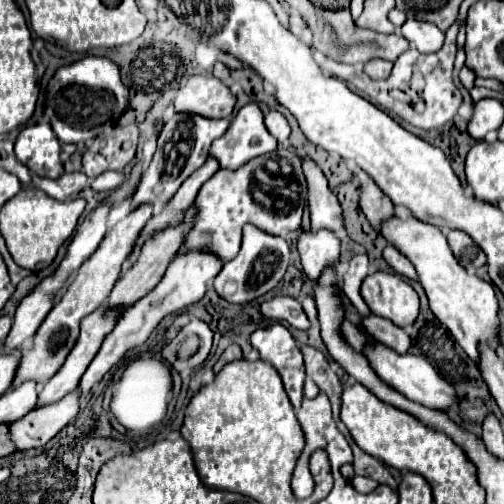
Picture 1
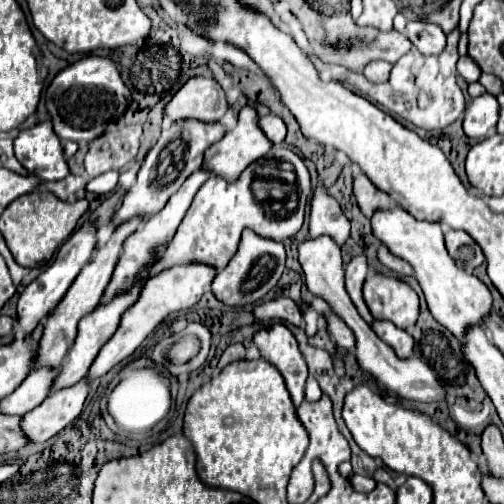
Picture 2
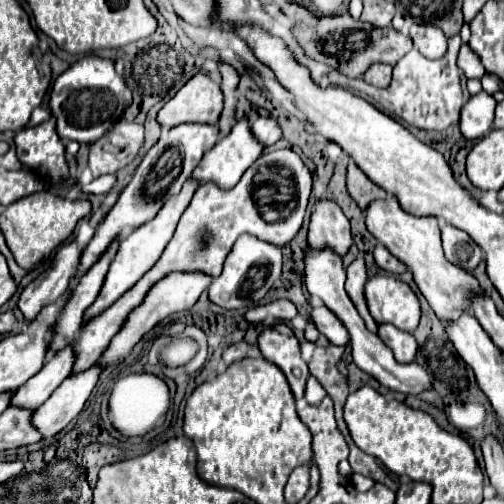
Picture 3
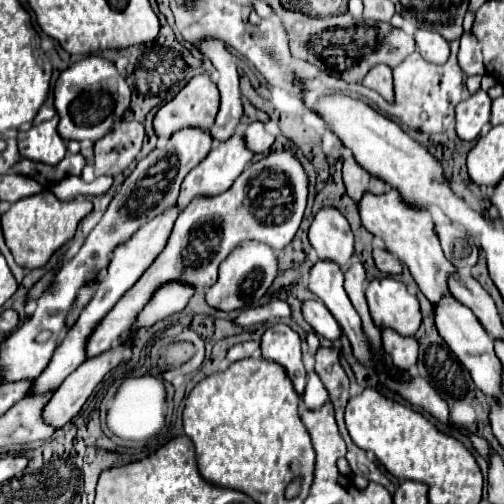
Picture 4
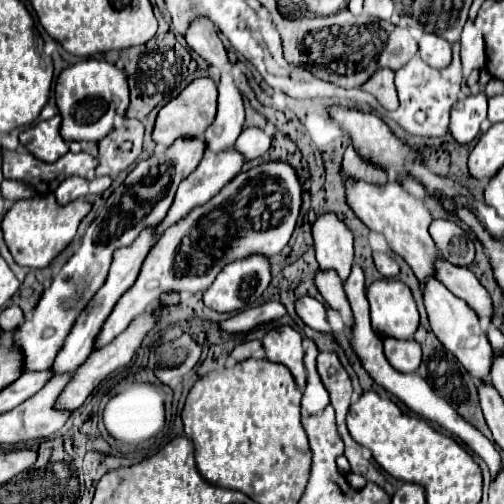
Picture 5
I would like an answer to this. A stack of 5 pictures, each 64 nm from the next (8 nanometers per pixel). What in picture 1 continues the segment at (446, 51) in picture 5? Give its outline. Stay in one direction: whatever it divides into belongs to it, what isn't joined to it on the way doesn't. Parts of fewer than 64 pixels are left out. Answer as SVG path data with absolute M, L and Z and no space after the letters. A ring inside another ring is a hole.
M406 20L400 32L406 36L408 42L412 42L422 54L438 52L444 44L444 32L436 28L434 24L420 22L420 20Z

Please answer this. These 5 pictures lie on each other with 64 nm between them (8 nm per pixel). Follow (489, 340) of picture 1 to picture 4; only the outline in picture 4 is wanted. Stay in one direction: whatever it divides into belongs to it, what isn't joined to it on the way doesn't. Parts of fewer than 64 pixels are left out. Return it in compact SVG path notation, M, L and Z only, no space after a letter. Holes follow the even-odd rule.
M394 188L386 190L380 196L364 192L364 196L356 202L356 206L358 206L364 228L370 230L374 236L384 238L386 248L390 252L394 252L398 256L398 260L408 266L408 270L412 272L412 276L414 276L416 284L420 286L422 294L430 302L436 302L444 292L448 292L446 278L456 268L444 258L440 242L436 240L436 234L434 234L432 216L426 208L416 208L416 206L412 208L410 204L406 204L402 200L400 192L396 192Z

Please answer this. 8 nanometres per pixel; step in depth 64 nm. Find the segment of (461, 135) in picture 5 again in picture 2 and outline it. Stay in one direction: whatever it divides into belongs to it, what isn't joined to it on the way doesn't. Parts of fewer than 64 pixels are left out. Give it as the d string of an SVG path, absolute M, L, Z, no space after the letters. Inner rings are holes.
M482 94L472 100L472 104L466 108L464 116L464 132L468 138L482 140L486 138L486 132L496 126L498 120L498 108L500 104L492 94Z

